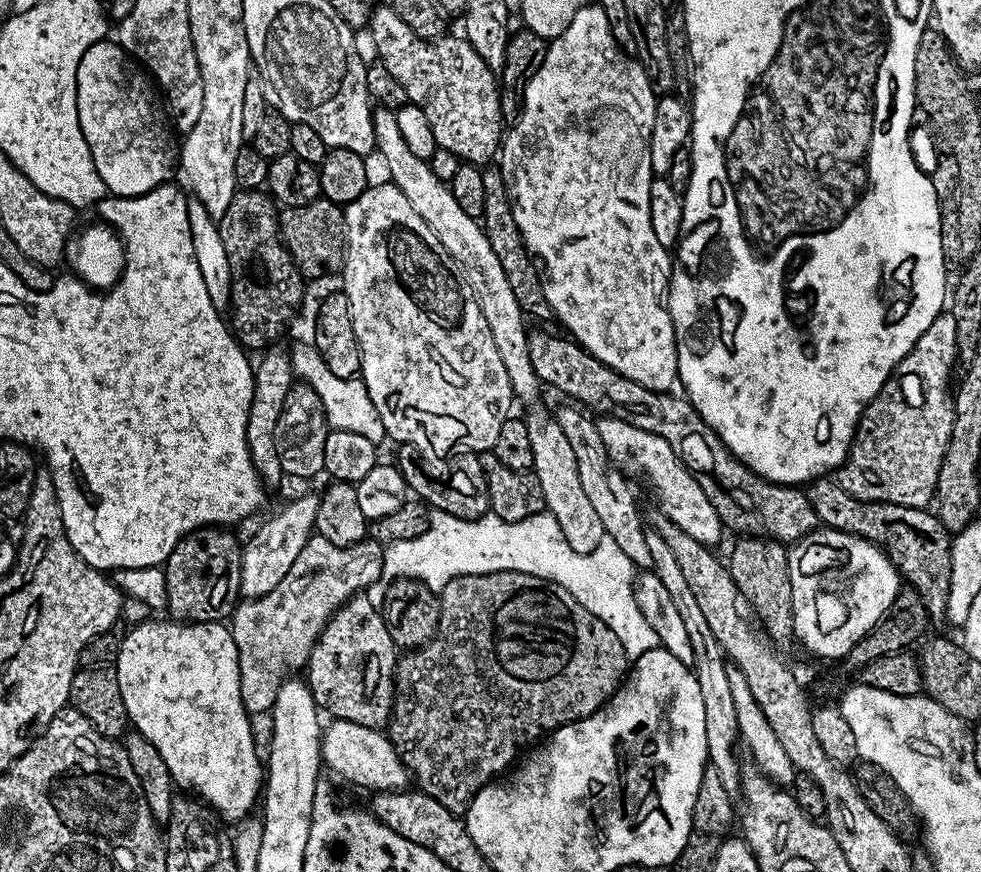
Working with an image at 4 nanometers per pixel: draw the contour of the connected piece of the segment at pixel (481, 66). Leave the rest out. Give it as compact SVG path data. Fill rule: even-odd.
M377 6L372 9L372 18L370 21L370 29L372 28L372 44L376 47L379 63L386 66L386 70L390 70L390 74L394 74L394 78L398 78L398 82L402 86L402 90L406 90L409 101L419 106L426 114L426 119L430 121L430 130L434 130L434 138L437 145L446 150L450 150L462 162L467 162L472 165L484 166L489 163L488 160L497 155L500 151L502 137L506 131L506 121L500 112L500 86L498 83L497 73L492 67L487 64L482 58L482 54L478 54L478 50L474 50L474 46L470 46L470 42L464 39L463 35L444 36L441 40L423 40L415 31L413 25L402 22L402 18L398 18L398 14L394 14L394 10L390 6Z

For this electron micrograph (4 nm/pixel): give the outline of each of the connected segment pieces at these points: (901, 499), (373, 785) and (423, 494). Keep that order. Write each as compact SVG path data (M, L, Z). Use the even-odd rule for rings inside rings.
M945 310L938 318L934 318L934 322L930 322L926 334L918 338L906 358L896 365L895 372L888 377L882 390L868 403L864 415L860 417L852 450L838 469L838 482L854 498L870 502L894 502L911 508L928 508L933 503L938 472L942 470L942 460L954 426L950 385L953 383L952 367L955 364L958 364L958 357L954 318L951 311Z
M333 719L332 725L325 727L320 742L320 754L323 763L332 772L337 772L344 780L357 784L360 788L369 788L369 793L398 792L407 789L410 773L402 758L396 753L396 747L381 729L358 726L354 722Z
M401 444L395 450L394 464L404 476L407 487L429 509L461 516L464 520L476 520L479 516L489 515L486 474L477 453L460 450L455 454L428 455L412 444Z

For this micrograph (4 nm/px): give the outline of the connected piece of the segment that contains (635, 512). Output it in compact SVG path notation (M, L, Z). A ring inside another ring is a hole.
M589 418L586 426L590 426L590 432L566 434L578 462L578 475L583 492L599 515L604 535L614 538L614 543L622 549L622 554L626 554L626 558L630 558L630 562L637 569L651 570L654 558L650 558L650 550L646 546L646 522L643 517L640 518L636 496L628 485L629 477L621 472L606 454L606 446L602 446L602 438L598 438L596 420Z

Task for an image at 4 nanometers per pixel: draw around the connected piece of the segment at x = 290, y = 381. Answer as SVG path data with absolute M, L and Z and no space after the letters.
M272 346L263 353L260 362L255 365L253 376L254 394L251 396L250 413L247 414L246 440L250 450L251 461L259 473L265 487L272 488L284 480L281 459L278 458L277 443L274 442L274 430L277 429L278 418L285 406L285 400L294 387L296 370L292 366L292 357L280 346Z

